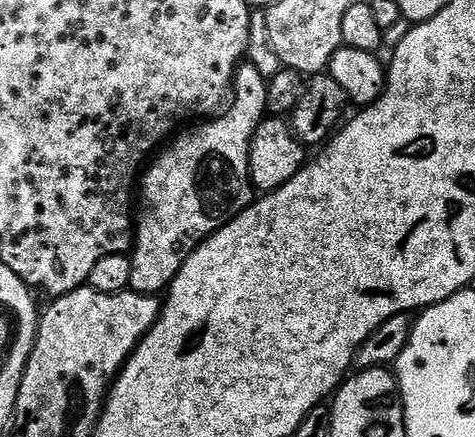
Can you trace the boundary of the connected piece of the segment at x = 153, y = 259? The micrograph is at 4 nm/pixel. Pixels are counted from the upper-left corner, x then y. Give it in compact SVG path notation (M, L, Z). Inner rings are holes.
M251 61L241 63L232 82L232 93L227 106L215 117L193 126L196 127L193 131L188 131L185 135L177 134L147 164L138 187L138 214L134 219L134 246L130 252L131 290L137 291L139 295L155 296L167 292L174 277L178 277L182 265L190 257L190 253L197 251L200 244L211 237L219 227L225 227L230 220L242 214L254 202L252 179L248 176L250 145L258 125L266 118L267 92L266 75L263 75Z

